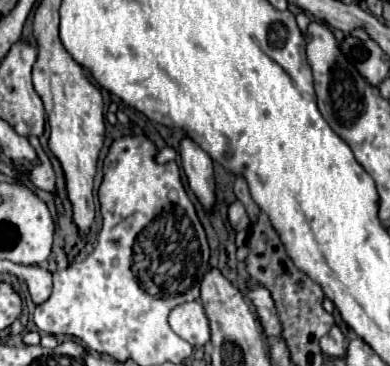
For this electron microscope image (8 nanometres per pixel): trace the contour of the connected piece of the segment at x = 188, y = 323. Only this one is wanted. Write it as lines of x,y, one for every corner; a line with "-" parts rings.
187,302
169,314
169,324
177,336
195,348
203,348
211,340
207,314
201,302

